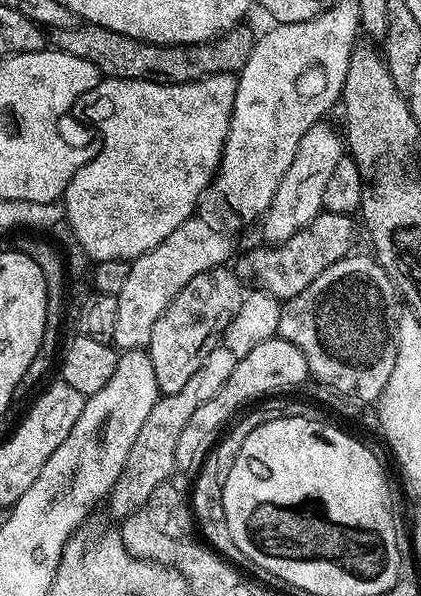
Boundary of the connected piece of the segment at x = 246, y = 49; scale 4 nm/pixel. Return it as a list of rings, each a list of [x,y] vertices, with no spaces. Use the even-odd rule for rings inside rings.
[[[80,23],[76,27],[52,29],[48,41],[61,53],[76,55],[76,59],[88,59],[106,79],[120,81],[155,81],[161,85],[183,85],[221,73],[242,72],[254,50],[256,33],[239,23],[227,33],[207,41],[204,45],[153,45],[135,37],[112,31],[108,27]]]

